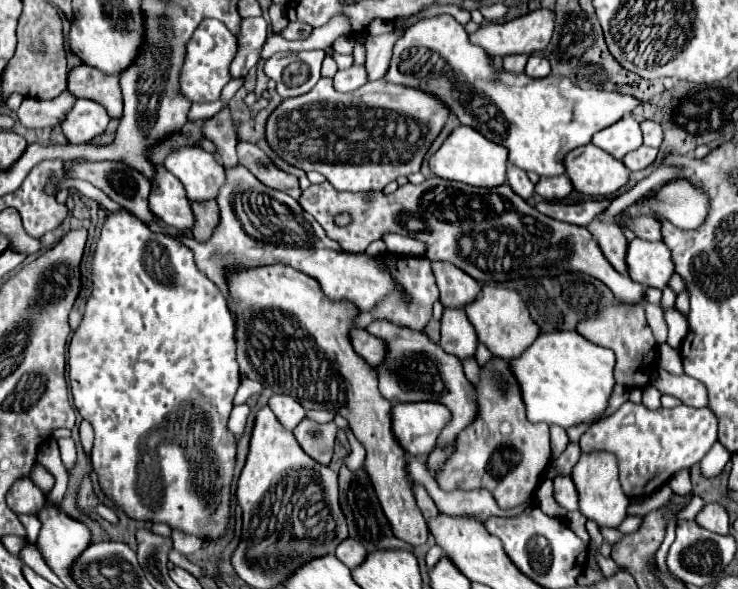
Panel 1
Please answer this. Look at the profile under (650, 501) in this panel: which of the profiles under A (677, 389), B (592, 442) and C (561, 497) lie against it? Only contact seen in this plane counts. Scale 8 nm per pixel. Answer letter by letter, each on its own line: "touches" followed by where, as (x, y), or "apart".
A: apart
B: touches (653, 491)
C: apart

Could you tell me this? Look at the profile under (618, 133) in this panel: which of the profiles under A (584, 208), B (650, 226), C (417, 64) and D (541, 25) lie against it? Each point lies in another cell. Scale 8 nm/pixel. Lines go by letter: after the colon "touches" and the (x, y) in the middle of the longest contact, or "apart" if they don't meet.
A: apart
B: apart
C: touches (607, 126)
D: apart

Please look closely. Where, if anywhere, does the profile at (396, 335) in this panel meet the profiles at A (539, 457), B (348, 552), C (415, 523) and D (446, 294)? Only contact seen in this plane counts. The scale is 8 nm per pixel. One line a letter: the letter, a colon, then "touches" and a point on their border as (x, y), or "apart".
A: touches (474, 415)
B: apart
C: touches (379, 388)
D: apart

